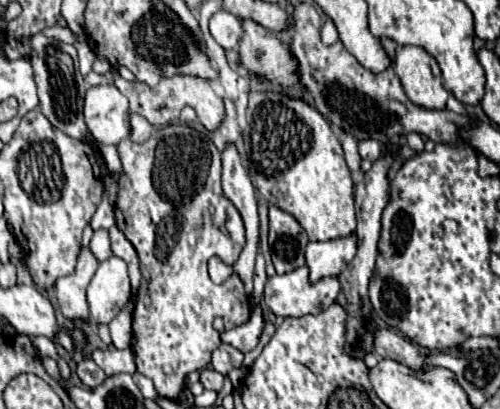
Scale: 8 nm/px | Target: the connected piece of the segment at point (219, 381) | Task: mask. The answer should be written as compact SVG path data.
M203 369L201 371L201 383L203 383L205 389L219 393L223 389L223 375L217 373L215 369Z

